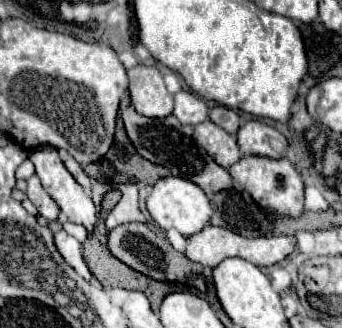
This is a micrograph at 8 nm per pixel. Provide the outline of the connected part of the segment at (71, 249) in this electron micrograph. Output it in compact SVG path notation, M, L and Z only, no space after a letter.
M63 229L57 231L57 233L55 233L55 245L57 245L59 253L63 255L63 259L65 259L83 279L87 279L87 281L93 279L93 273L89 271L89 267L87 267L87 263L85 263L85 259L83 259L81 243L79 243L73 235L65 233Z

